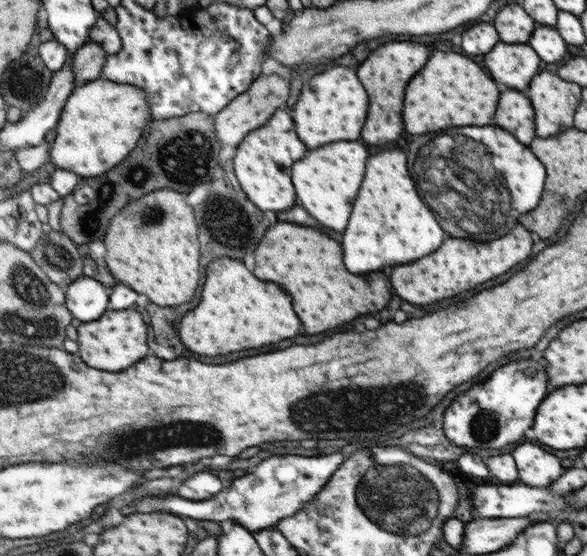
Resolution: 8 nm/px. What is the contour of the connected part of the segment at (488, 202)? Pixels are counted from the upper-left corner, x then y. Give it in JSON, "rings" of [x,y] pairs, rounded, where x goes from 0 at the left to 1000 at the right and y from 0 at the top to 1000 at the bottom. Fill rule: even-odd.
{"rings":[[[848,227],[760,230],[712,245],[695,263],[695,309],[709,324],[716,356],[739,378],[746,403],[763,421],[818,435],[865,421],[882,403],[886,385],[917,371],[930,327],[927,295],[869,237]],[[797,248],[807,255],[807,284],[794,277]],[[859,338],[872,363],[859,363]]]}

